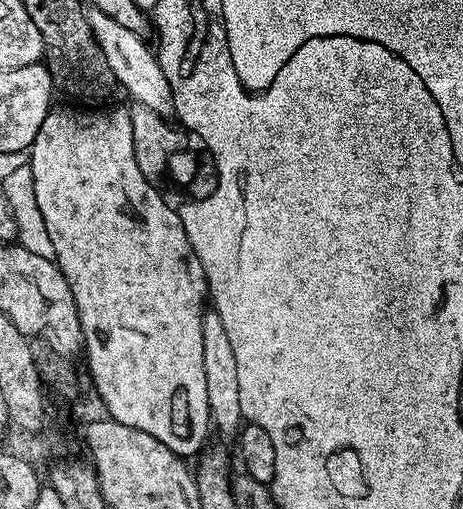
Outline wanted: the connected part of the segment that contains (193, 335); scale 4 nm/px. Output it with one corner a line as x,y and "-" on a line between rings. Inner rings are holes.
58,105
49,108
46,119
42,119
42,127
38,130
30,150
30,164
33,169
38,210
42,213
42,220
46,223
46,230
54,245
56,266
62,271
78,307
78,319
82,323
84,336
82,353
83,356
88,356
88,373
92,376
92,385
96,388
105,411
108,412
105,414
111,420
126,423
126,427
134,427
138,431
146,431
146,435
154,435
158,443
170,447
170,451
174,451
180,457
195,458
205,448
209,440
208,433
210,434
206,375
202,364
202,319
206,312
208,284
202,271
202,263
198,263
198,255
194,255
194,247
190,247
190,239
186,239
186,227
182,227
179,212
175,208
171,209
164,202
163,195
156,190
159,188
148,181
146,175
142,175
142,171
138,171
138,162
134,160
134,131
130,127
127,108
75,109
72,105

